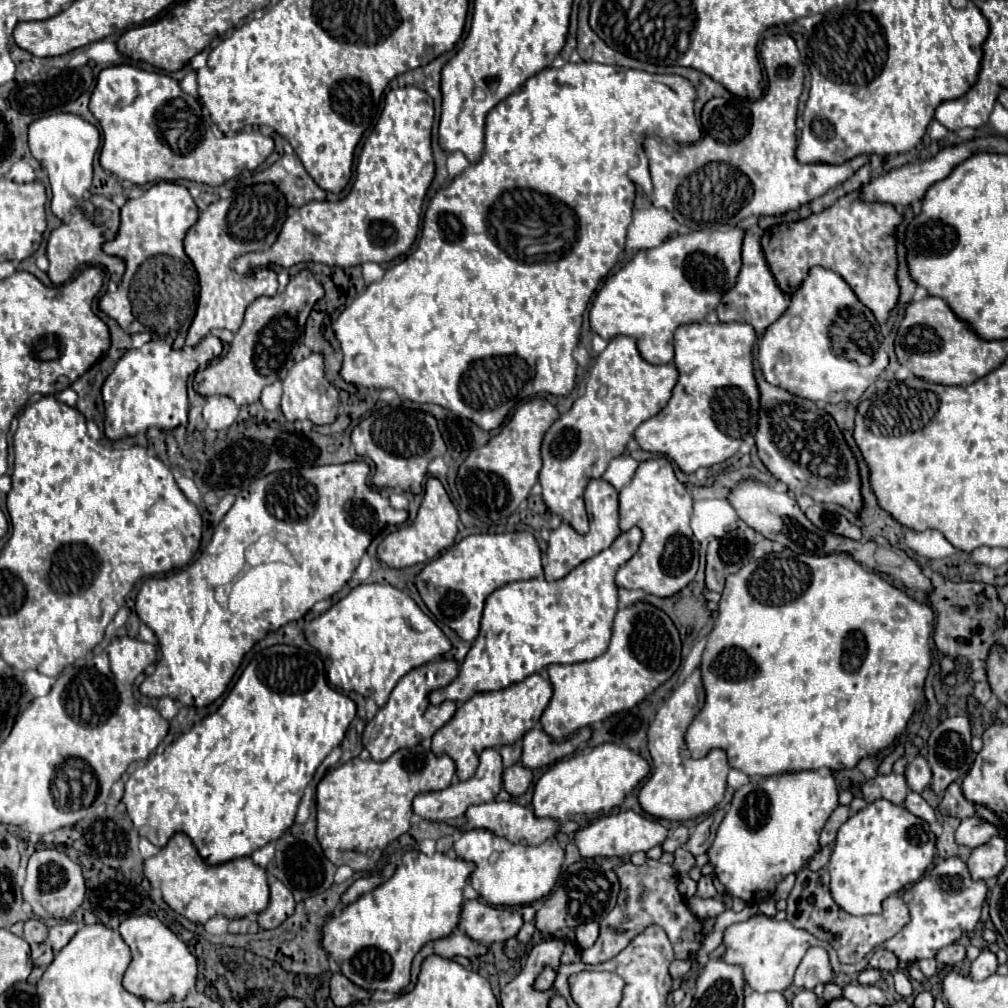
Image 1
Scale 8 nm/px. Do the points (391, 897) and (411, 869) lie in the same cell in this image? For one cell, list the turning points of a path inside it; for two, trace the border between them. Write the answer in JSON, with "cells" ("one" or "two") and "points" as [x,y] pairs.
{"cells":"one","points":[[395,899]]}

